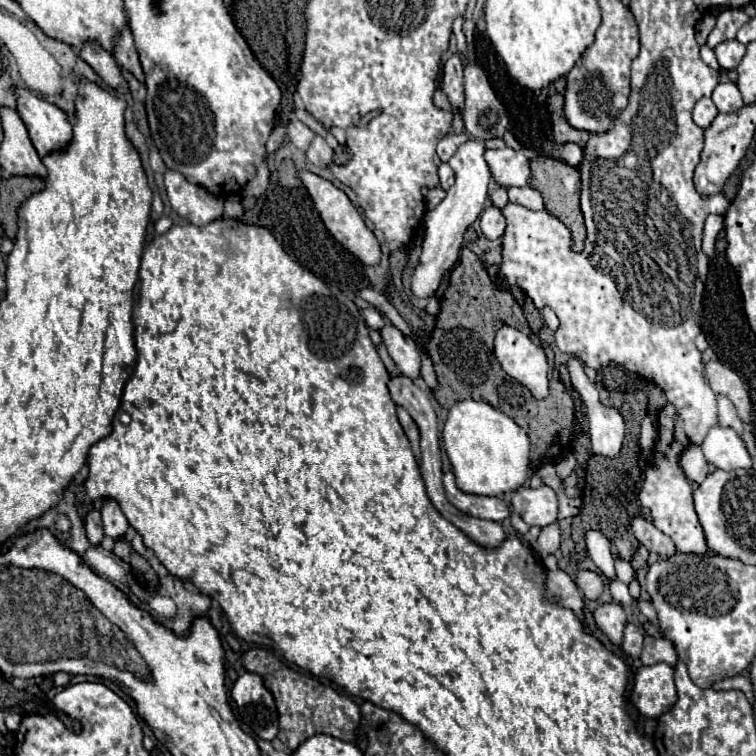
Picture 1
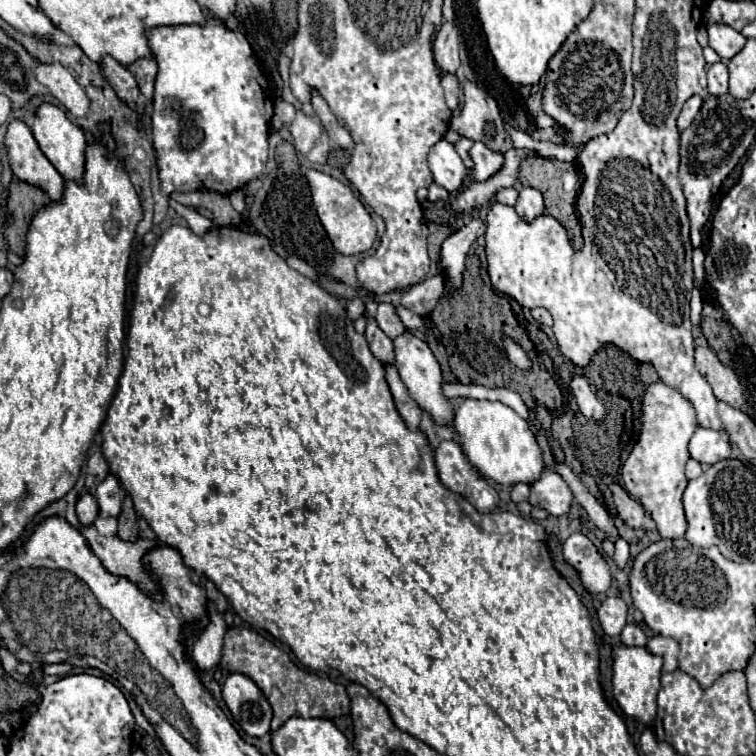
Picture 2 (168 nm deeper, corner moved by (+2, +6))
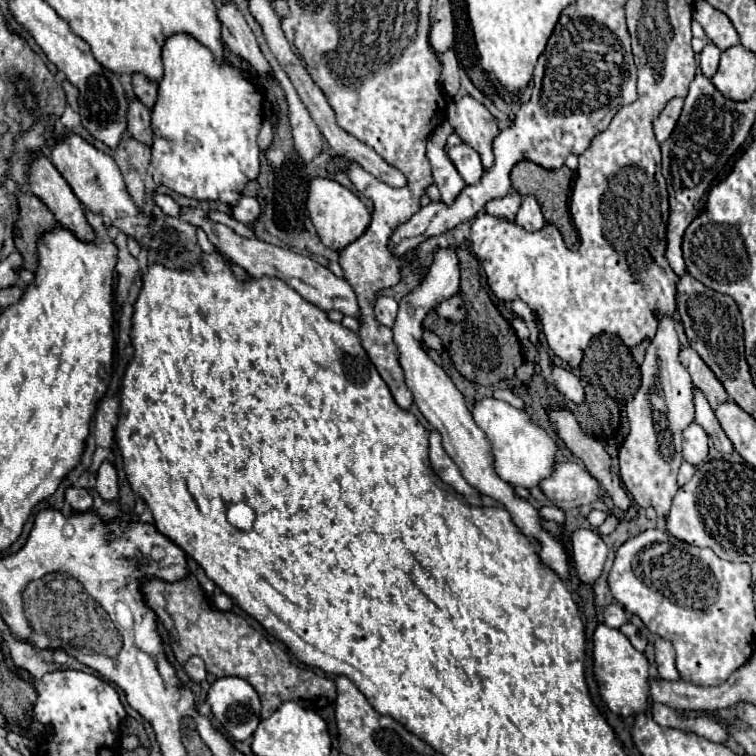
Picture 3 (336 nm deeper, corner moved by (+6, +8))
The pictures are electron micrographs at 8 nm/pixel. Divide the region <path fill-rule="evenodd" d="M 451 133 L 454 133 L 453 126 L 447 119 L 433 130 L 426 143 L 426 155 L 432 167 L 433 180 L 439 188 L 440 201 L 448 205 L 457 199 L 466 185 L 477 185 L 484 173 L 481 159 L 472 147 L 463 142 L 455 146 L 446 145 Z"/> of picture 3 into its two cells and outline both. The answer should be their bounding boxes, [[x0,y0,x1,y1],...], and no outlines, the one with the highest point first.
[[426,119,466,205],[445,142,484,185]]

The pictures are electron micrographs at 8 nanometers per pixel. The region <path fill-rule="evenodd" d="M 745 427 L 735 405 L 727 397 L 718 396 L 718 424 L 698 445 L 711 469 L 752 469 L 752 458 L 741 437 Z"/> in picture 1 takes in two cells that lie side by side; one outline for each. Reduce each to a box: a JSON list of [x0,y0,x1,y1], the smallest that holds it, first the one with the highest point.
[[718,396,746,436],[698,424,752,469]]

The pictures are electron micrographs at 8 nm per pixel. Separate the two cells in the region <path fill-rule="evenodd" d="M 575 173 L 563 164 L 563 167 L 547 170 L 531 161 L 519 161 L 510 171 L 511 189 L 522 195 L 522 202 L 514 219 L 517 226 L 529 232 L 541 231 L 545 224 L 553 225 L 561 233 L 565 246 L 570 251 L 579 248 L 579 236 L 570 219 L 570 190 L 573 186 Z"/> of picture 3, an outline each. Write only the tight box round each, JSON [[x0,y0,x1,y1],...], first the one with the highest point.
[[510,160,580,252],[514,195,545,232]]

